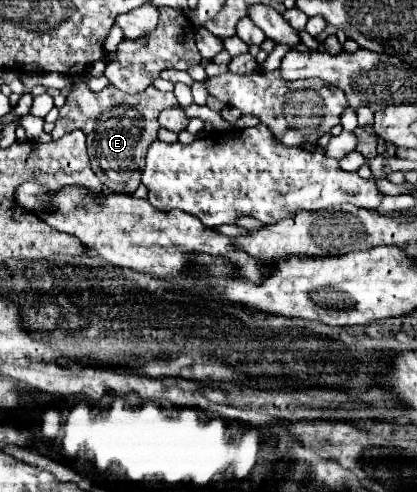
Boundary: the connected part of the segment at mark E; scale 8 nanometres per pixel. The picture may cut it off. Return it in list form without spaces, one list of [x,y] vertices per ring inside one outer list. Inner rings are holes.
[[[78,82],[60,108],[52,138],[58,140],[62,134],[80,128],[88,138],[88,156],[100,182],[114,194],[132,194],[140,186],[146,150],[158,138],[158,114],[174,106],[178,106],[174,94],[158,92],[154,86],[138,94],[126,94],[112,86],[102,92],[92,92],[84,82]]]

